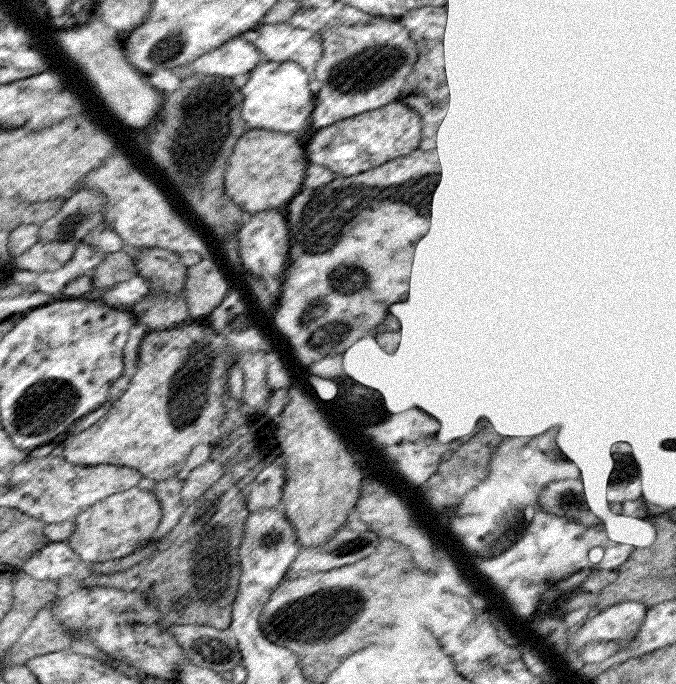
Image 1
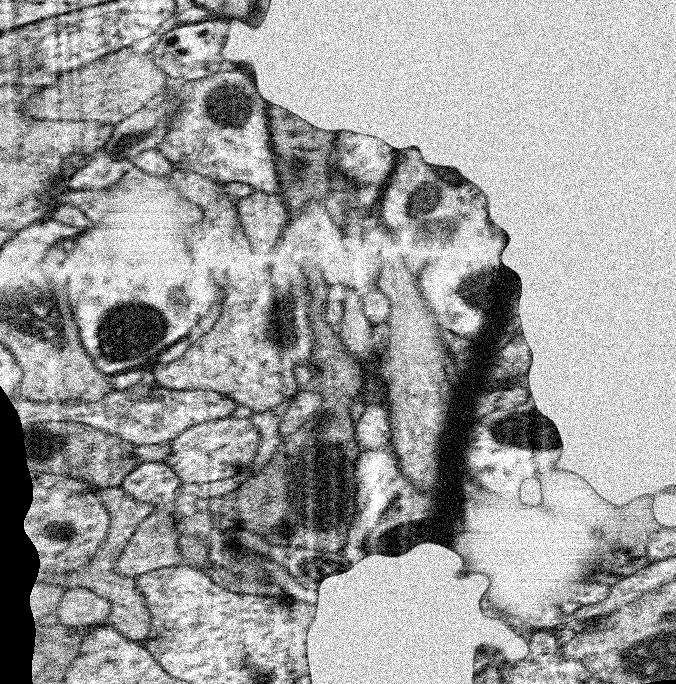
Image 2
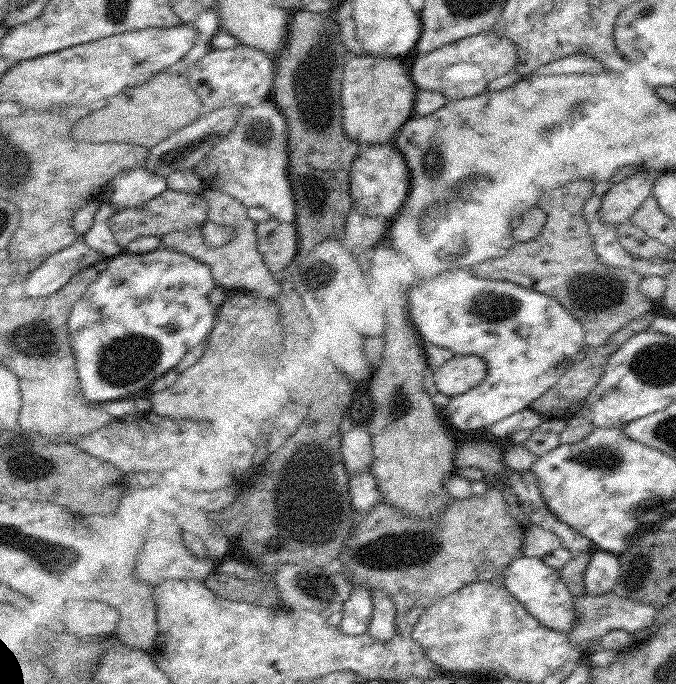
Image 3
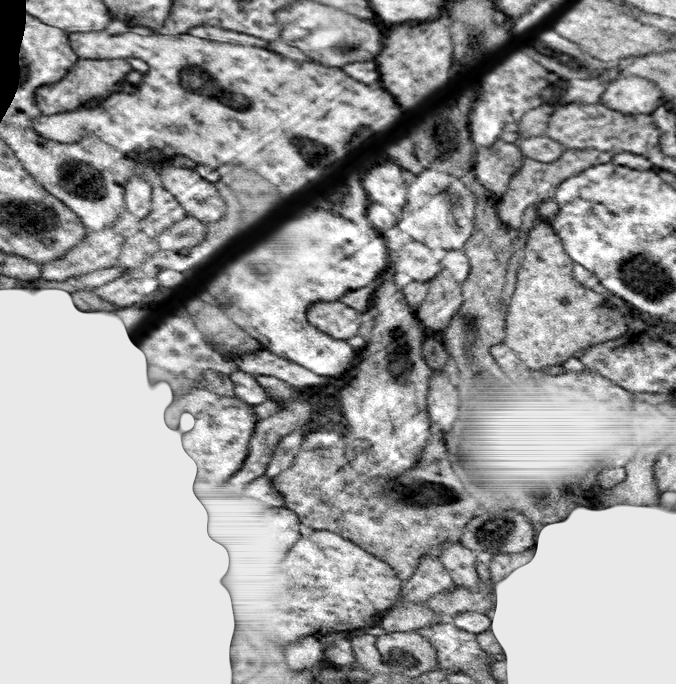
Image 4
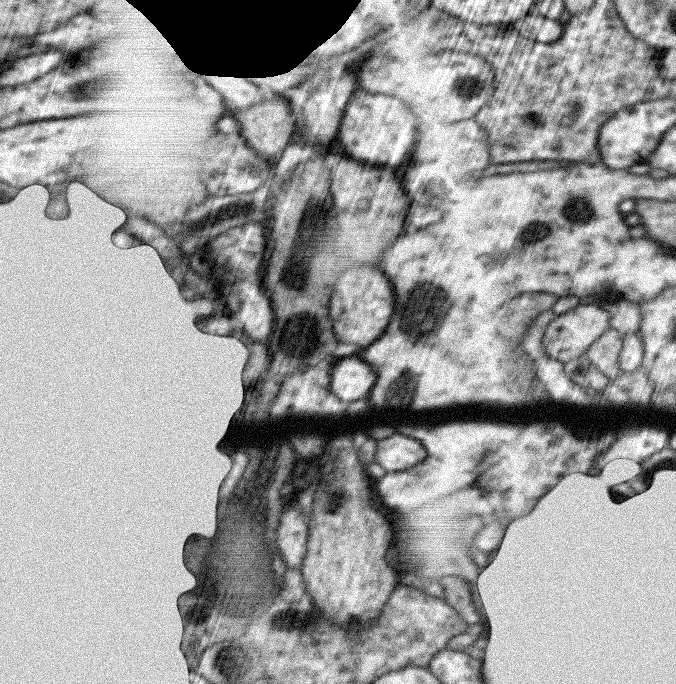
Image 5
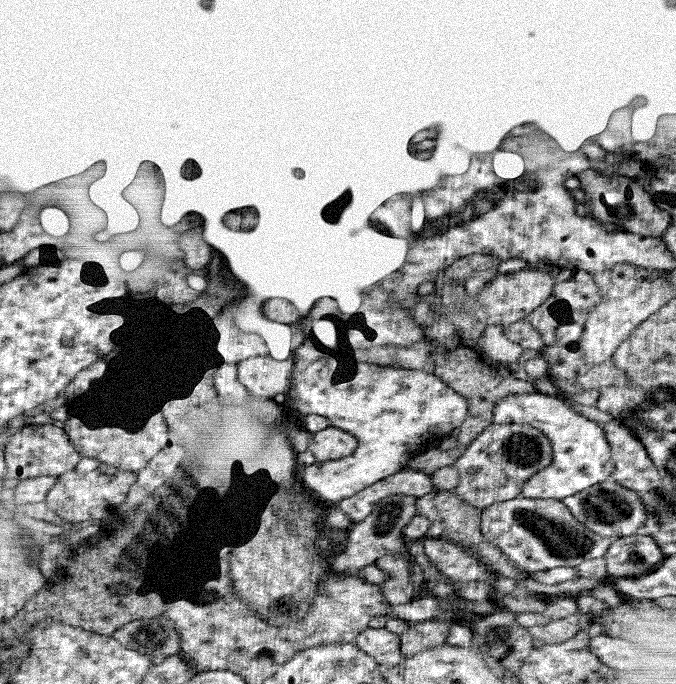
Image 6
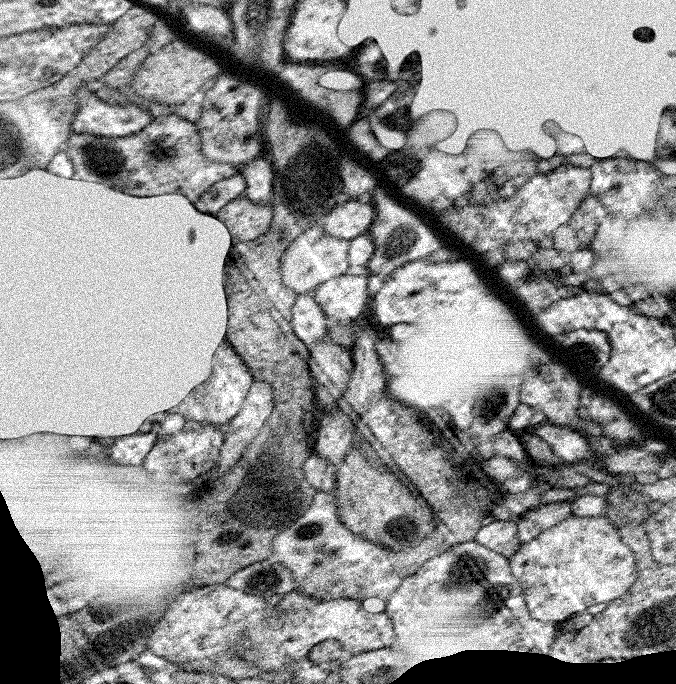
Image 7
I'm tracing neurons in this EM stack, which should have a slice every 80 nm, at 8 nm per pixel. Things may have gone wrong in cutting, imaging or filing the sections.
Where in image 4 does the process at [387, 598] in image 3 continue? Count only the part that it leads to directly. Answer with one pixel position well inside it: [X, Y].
[428, 577]

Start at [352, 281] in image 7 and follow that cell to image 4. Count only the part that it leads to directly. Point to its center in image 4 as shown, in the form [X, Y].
[415, 261]

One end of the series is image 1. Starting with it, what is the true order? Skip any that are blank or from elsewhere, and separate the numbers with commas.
1, 2, 3, 4, 5, 6, 7

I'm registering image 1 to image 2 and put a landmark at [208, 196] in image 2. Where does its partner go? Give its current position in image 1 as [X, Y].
[153, 268]

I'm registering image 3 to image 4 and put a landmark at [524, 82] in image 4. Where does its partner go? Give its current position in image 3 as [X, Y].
[236, 167]

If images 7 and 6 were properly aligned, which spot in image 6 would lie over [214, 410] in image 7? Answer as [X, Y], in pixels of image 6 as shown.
[122, 462]

